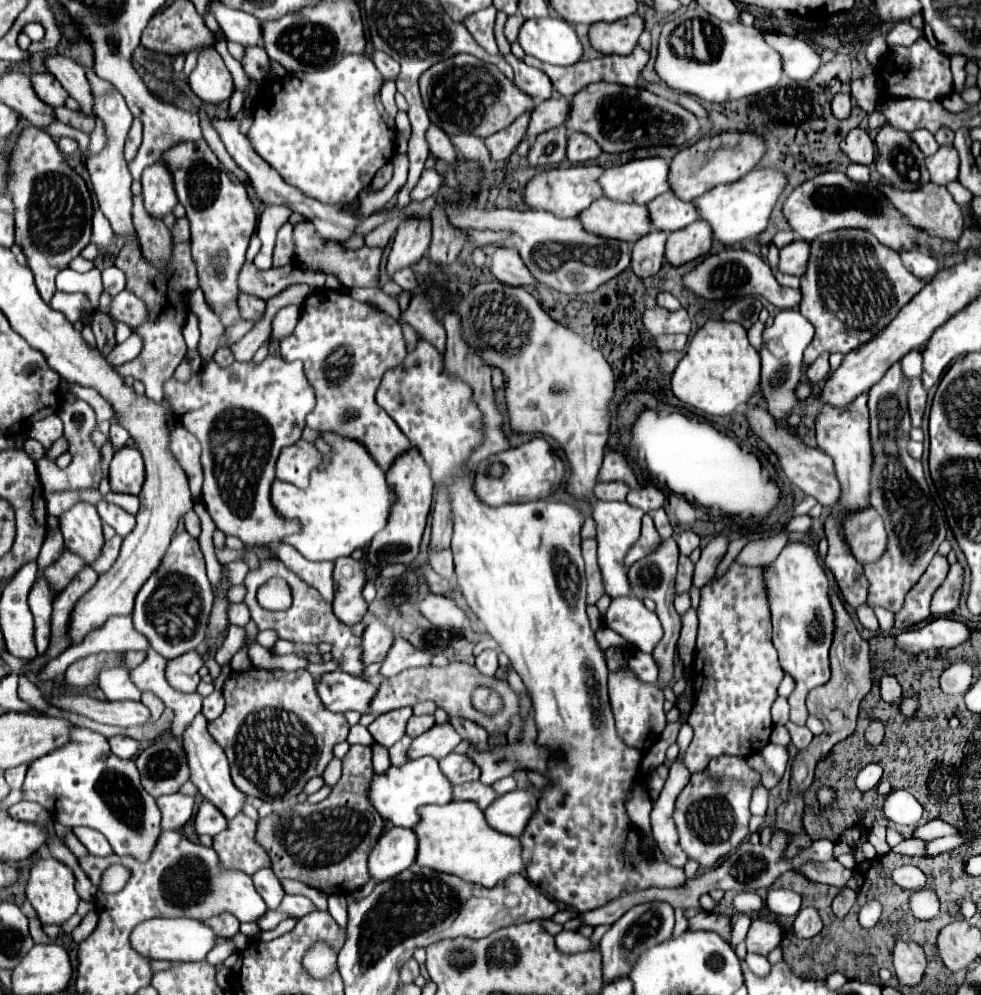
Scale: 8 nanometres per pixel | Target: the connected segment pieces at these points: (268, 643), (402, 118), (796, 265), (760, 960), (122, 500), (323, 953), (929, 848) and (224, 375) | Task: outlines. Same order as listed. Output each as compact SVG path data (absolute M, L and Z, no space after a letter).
M266 629L266 631L260 631L258 633L258 637L256 639L252 639L252 637L248 637L248 646L250 647L254 641L258 641L262 647L266 647L266 649L270 649L276 641L278 641L278 633L276 631L272 631L272 629Z
M398 111L396 115L396 127L398 127L398 147L396 151L398 153L406 153L406 143L408 143L408 137L410 137L410 123L408 123L408 115L404 111Z
M792 241L790 245L780 249L780 259L778 259L778 271L790 273L800 277L802 271L806 269L806 259L810 257L810 245L806 241Z
M746 955L746 965L752 969L752 971L756 971L756 975L758 977L766 977L768 973L770 973L770 963L768 963L768 959L766 957L758 957L758 955Z
M110 491L104 499L106 499L108 503L114 503L114 505L122 507L124 511L128 511L128 513L132 513L132 515L138 513L138 497L134 497L134 495L122 495L122 493L112 493L112 491Z
M316 943L316 947L312 947L306 953L304 967L306 967L306 971L310 971L310 975L322 979L322 977L330 975L330 971L336 969L336 957L338 957L336 951L332 951L324 943Z
M962 833L956 835L950 835L936 839L936 841L930 841L926 845L926 856L936 856L938 853L944 853L955 849L957 846L961 846L965 841L965 836Z
M266 357L260 365L232 363L230 367L222 369L212 361L188 383L170 379L164 385L164 393L172 403L174 415L202 445L202 499L216 527L226 535L240 537L246 547L270 547L274 551L282 537L298 531L298 523L290 523L274 511L270 503L270 485L274 481L274 467L280 449L284 445L294 445L302 437L306 415L316 405L314 391L306 375L302 375L302 363L288 363L282 357Z

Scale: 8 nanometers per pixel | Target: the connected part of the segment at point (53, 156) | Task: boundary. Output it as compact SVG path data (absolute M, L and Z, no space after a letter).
M24 127L8 157L8 191L16 207L16 243L28 257L40 297L50 303L54 277L80 255L92 235L92 199L84 179L66 163L56 141L38 127Z

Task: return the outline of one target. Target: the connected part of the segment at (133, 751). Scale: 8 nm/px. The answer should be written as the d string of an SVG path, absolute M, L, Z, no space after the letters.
M116 735L116 737L110 737L108 739L110 743L110 749L116 757L120 759L134 759L140 751L140 741L132 739L132 737L126 737L126 735Z

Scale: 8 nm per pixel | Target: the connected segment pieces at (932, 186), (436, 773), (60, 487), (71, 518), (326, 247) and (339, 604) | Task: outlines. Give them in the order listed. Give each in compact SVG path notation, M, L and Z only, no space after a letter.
M930 181L930 183L926 183L914 191L902 191L902 189L896 189L892 185L878 185L878 189L882 189L882 195L888 199L888 203L896 211L900 211L900 215L906 217L912 227L922 229L934 237L944 239L944 241L958 241L962 237L964 215L962 215L960 205L952 199L952 195L948 193L946 187Z
M420 757L414 761L406 761L400 767L392 765L384 773L374 773L374 779L366 789L366 797L372 803L372 807L380 813L380 817L390 821L394 827L414 827L414 823L418 823L416 809L428 803L434 803L434 805L450 803L452 801L450 791L452 791L452 785L442 775L438 761L430 757Z
M78 399L76 403L64 403L58 411L58 417L62 419L64 423L64 437L68 441L68 451L72 455L72 463L66 467L66 469L60 469L55 461L42 457L36 463L38 476L42 485L44 485L44 491L48 493L60 493L60 491L80 491L80 489L98 489L100 481L102 481L102 451L100 447L96 447L92 443L92 433L96 429L96 415L94 415L94 409Z
M76 503L70 511L60 515L60 527L66 549L82 557L86 565L92 565L100 557L104 537L102 521L94 505Z
M300 223L300 225L294 227L294 243L296 243L294 257L296 257L296 263L300 265L302 271L312 269L312 271L334 273L340 279L340 283L344 287L348 287L348 289L354 289L354 287L378 287L378 279L380 279L378 265L380 265L380 257L382 257L380 249L366 247L366 257L360 257L360 251L344 251L338 241L322 239L314 231L312 223Z
M338 557L334 561L334 615L346 623L358 623L366 611L368 603L362 599L362 587L366 583L366 563L352 557Z

